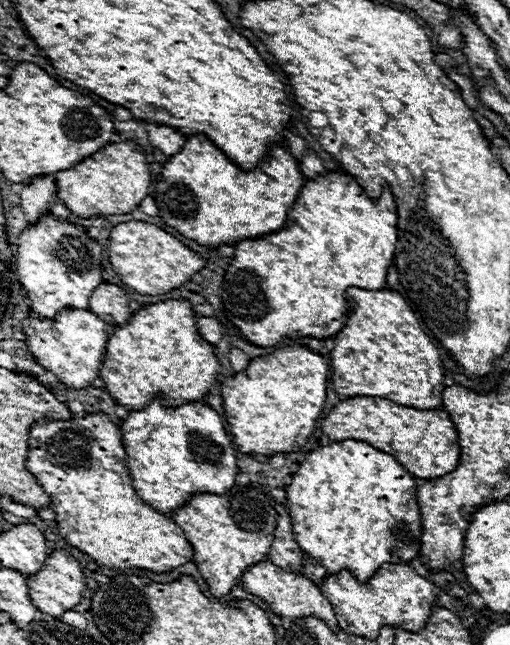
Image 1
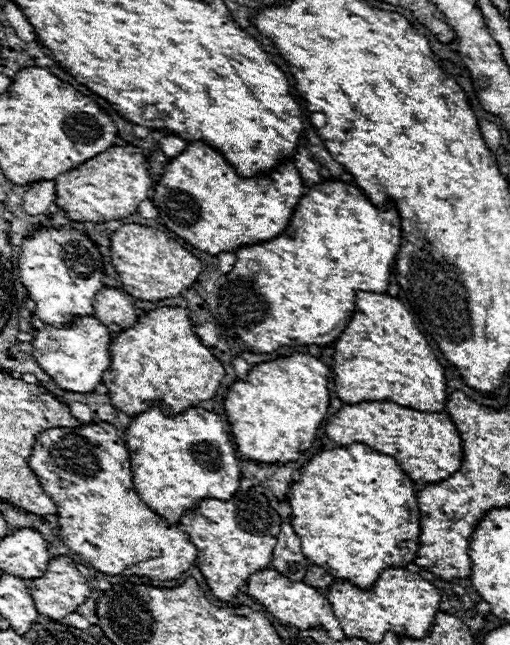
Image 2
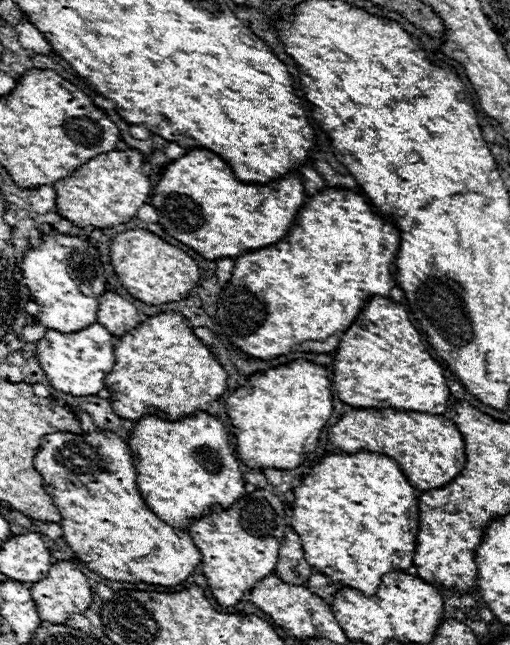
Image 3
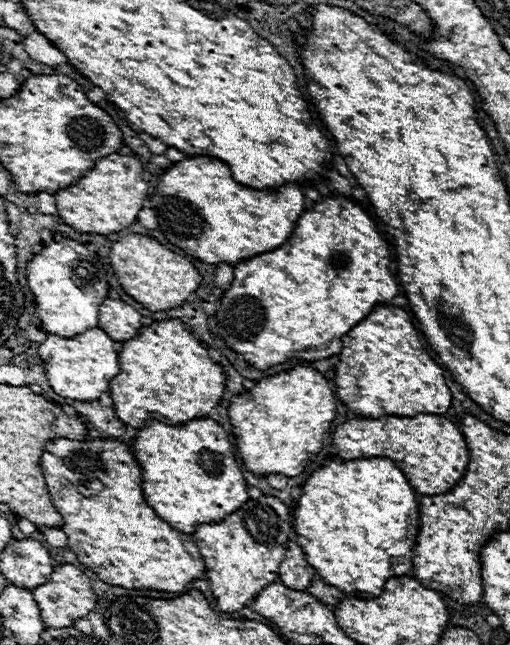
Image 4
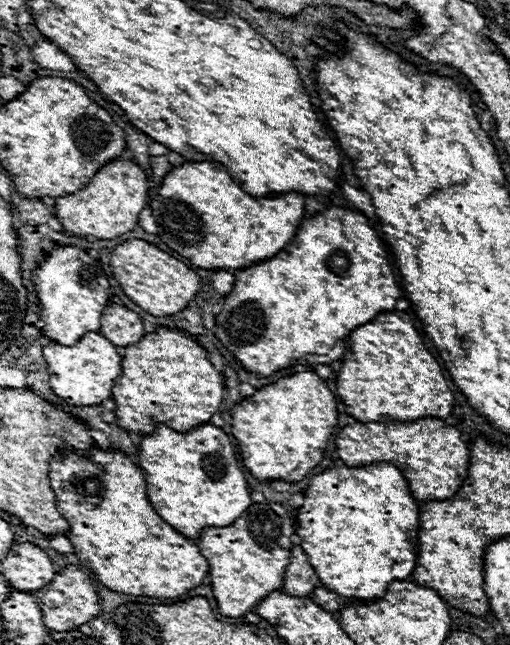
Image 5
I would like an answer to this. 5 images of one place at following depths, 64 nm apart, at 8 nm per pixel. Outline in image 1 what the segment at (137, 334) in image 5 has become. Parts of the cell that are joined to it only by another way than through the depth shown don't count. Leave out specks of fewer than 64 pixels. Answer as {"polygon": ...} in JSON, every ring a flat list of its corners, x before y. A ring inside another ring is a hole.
{"polygon":[[102,282,90,296,90,310,100,316,106,324,118,326,128,322,132,310,128,306,128,296,116,284]]}

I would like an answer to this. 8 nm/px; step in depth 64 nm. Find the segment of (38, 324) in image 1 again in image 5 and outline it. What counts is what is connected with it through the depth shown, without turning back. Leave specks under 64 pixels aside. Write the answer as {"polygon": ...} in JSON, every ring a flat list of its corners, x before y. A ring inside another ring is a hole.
{"polygon":[[100,332,84,334,74,346,62,346,52,340,42,348,42,354,48,362,50,388,56,396,74,406,94,406,100,404,104,398,110,398,110,388,122,374,122,356,118,352,118,346,106,340]]}

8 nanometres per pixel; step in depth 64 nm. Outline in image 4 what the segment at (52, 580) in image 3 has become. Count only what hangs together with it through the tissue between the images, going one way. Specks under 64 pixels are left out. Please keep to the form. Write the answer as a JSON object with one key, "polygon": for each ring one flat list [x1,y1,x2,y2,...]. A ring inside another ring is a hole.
{"polygon":[[60,564,54,568,54,574,50,576,50,582,38,586,32,590,32,596,40,608,40,618,44,624,52,628,66,628,72,626,76,618,88,616,88,612,96,606,96,594,90,586,90,578,74,564]]}

